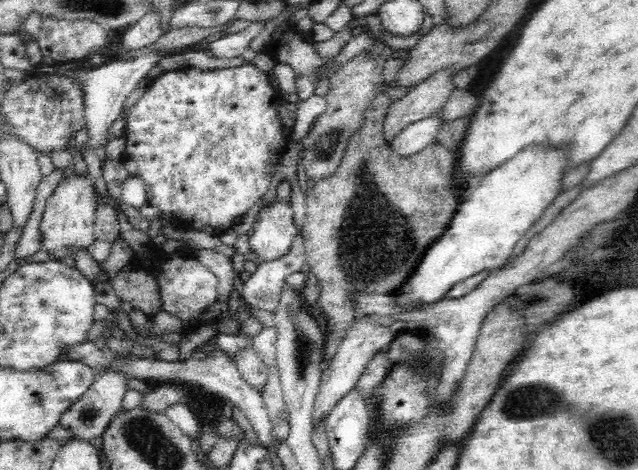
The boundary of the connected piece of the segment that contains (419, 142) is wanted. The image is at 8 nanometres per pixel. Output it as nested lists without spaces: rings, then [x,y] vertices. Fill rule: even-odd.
[[[439,113],[409,124],[389,143],[390,149],[395,154],[409,157],[435,142],[443,125],[444,121]]]

